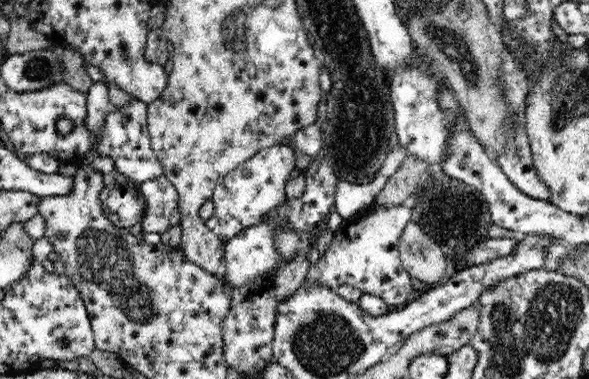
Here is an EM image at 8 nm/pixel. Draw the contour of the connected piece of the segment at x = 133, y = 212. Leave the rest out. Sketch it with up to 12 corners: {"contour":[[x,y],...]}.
{"contour":[[141,184],[105,186],[104,215],[118,227],[141,222]]}

